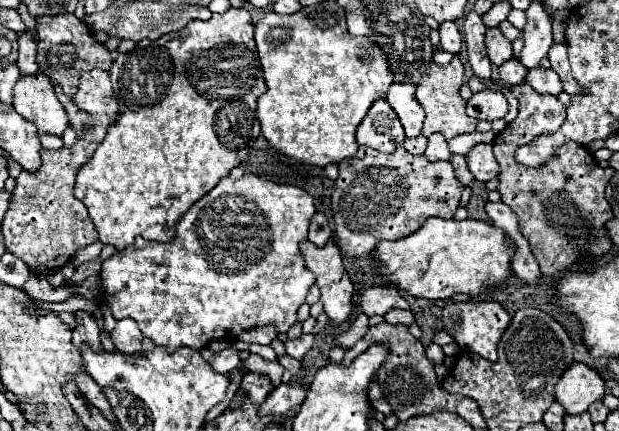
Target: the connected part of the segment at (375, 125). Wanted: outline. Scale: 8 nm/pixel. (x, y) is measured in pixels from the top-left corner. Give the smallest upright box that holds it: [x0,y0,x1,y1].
[356,99,406,153]

